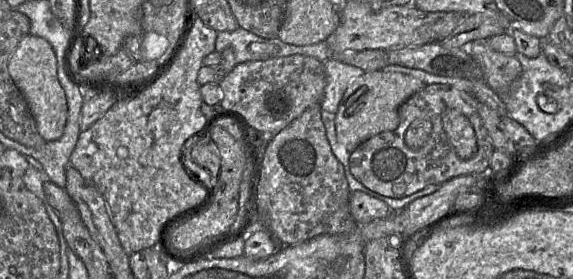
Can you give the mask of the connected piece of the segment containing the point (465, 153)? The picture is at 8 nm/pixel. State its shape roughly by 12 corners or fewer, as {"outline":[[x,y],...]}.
{"outline":[[456,109],[441,120],[457,155],[477,152],[470,120]]}

